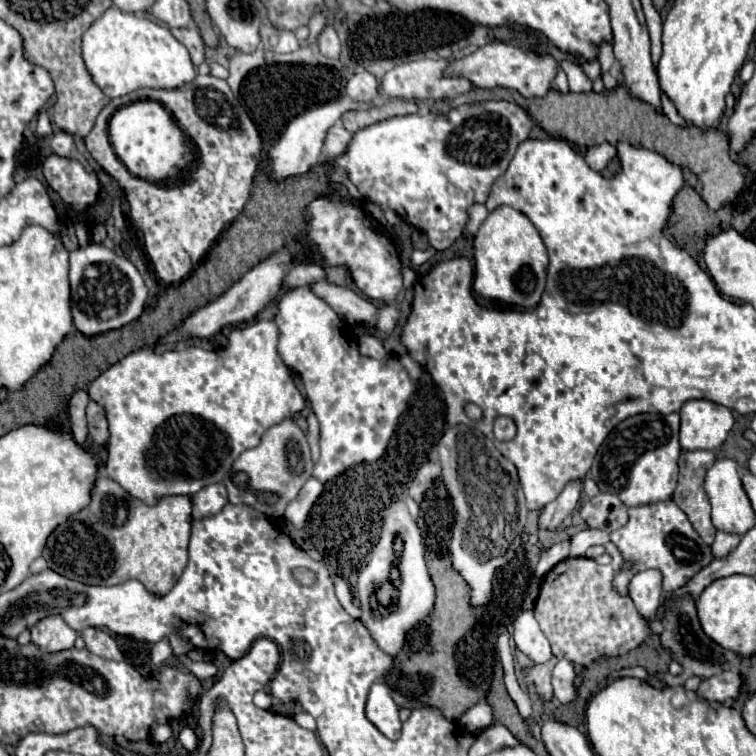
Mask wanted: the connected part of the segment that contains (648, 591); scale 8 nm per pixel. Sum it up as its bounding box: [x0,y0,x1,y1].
[630,570,662,628]

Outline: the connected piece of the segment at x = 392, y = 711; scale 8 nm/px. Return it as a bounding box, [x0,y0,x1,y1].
[366,682,402,740]

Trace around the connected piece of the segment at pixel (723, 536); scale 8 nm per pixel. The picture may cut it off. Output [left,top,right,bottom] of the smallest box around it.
[712,532,740,558]

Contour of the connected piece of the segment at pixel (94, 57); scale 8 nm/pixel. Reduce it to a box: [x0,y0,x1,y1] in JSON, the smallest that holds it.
[82,6,196,98]

